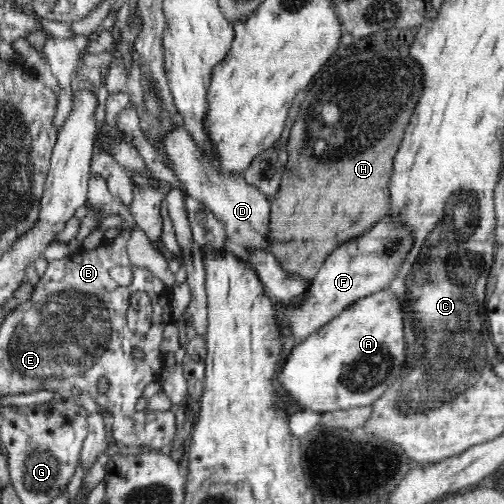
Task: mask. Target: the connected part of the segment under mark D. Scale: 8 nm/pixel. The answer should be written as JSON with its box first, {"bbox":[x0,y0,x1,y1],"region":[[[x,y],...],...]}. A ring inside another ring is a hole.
{"bbox":[162,126,271,259],"region":[[[174,126],[173,132],[169,133],[162,142],[164,151],[168,153],[168,159],[172,163],[172,171],[174,175],[182,181],[187,194],[196,200],[202,201],[215,215],[220,222],[226,227],[228,235],[227,252],[238,256],[240,259],[246,259],[248,251],[251,248],[262,248],[269,251],[267,245],[267,232],[269,231],[269,216],[271,211],[270,199],[260,192],[260,189],[245,181],[242,172],[238,174],[227,175],[223,173],[216,165],[212,165],[209,158],[202,153],[202,149],[198,148],[196,141],[183,128]]]}

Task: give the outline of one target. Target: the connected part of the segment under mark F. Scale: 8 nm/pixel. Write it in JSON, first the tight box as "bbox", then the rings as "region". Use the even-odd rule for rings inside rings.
{"bbox":[286,216,413,342],"region":[[[393,216],[378,220],[368,232],[338,244],[326,257],[322,268],[310,282],[308,296],[297,306],[287,306],[286,326],[298,342],[311,336],[318,329],[330,323],[350,304],[358,302],[364,296],[376,294],[387,288],[396,276],[400,263],[404,260],[413,243],[412,231],[399,224]]]}

